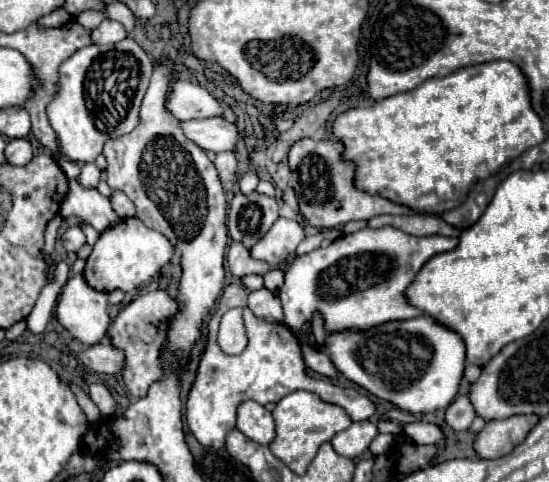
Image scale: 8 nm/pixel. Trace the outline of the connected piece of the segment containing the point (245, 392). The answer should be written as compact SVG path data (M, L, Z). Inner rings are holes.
M228 285L220 297L220 303L214 311L214 315L208 321L208 341L204 355L200 359L198 371L194 385L190 389L188 401L186 401L186 419L192 435L200 441L204 447L212 449L226 449L224 441L226 435L236 429L236 411L244 401L256 401L260 405L268 403L278 403L282 397L294 393L294 391L312 391L320 395L328 403L336 403L346 409L350 419L370 419L376 413L376 403L368 399L366 395L360 395L352 387L338 387L330 379L324 377L314 377L308 373L302 353L300 353L300 343L294 337L294 333L286 325L272 325L262 319L256 319L252 311L248 309L246 303L246 293L242 285ZM232 307L242 307L244 311L244 325L246 325L246 335L248 335L248 347L240 355L226 355L216 343L218 335L218 323L222 315L232 309Z

